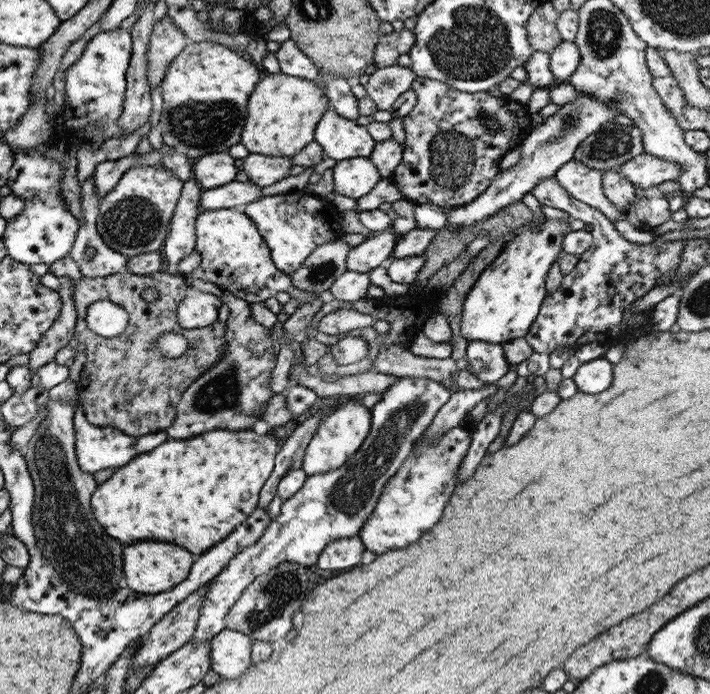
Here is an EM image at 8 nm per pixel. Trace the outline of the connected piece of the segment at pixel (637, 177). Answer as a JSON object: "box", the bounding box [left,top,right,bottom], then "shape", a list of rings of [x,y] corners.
{"box":[612,152,682,188],"shape":[[[646,152],[612,170],[626,177],[635,188],[650,188],[668,180],[676,181],[682,173],[682,168],[678,164],[668,162],[668,160],[662,161],[657,156]]]}

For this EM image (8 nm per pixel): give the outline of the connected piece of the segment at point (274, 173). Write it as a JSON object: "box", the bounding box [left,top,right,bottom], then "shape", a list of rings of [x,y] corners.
{"box":[240,153,292,188],"shape":[[[250,153],[244,159],[244,164],[240,170],[243,170],[248,176],[248,181],[263,188],[274,184],[274,182],[280,182],[282,178],[290,175],[292,166],[292,157],[265,156]]]}

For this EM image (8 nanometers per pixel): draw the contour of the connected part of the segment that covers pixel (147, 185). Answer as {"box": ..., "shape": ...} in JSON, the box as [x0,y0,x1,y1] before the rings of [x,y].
{"box":[96,166,183,256],"shape":[[[136,166],[120,177],[114,188],[100,198],[96,219],[99,243],[125,256],[162,251],[170,219],[183,182],[163,166]]]}

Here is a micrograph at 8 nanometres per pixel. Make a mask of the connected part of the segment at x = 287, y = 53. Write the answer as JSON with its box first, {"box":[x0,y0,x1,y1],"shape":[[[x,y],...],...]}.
{"box":[275,39,326,90],"shape":[[[292,39],[281,44],[275,57],[278,60],[281,73],[311,80],[319,89],[326,90],[322,86],[322,78],[318,75],[318,69]]]}

